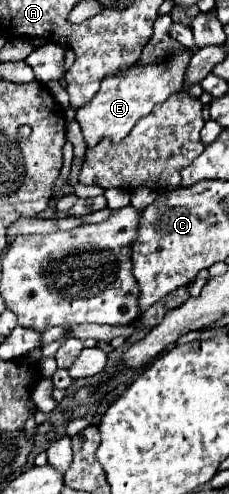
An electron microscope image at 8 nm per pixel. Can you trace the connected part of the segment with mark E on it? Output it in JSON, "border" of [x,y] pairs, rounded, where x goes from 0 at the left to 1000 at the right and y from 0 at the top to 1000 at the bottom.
{"border":[[[786,109],[786,117],[751,117],[734,134],[568,134],[559,146],[454,158],[419,194],[358,219],[332,223],[332,243],[358,259],[367,283],[384,300],[410,300],[437,283],[480,283],[489,291],[533,287],[594,255],[594,247],[646,235],[672,211],[716,206],[742,190],[786,182],[786,166],[803,162],[803,134],[821,134],[821,109]]]}

